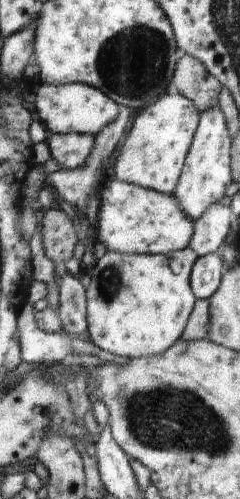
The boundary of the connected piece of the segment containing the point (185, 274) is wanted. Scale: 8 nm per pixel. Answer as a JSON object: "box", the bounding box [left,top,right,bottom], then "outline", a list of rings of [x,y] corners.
{"box":[87,247,199,357],"outline":[[[189,247],[166,254],[121,254],[107,250],[90,273],[87,329],[91,341],[113,355],[153,357],[163,354],[184,335],[196,305],[192,268],[199,255]]]}

